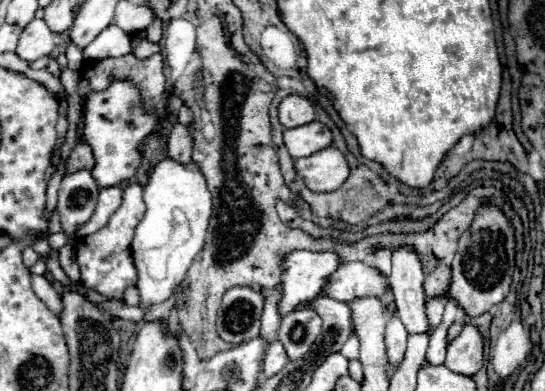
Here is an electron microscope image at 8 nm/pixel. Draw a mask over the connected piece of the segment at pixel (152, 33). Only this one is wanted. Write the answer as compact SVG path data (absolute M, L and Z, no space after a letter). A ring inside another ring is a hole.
M155 18L149 28L147 28L147 40L151 42L159 42L161 40L161 34L163 34L163 20L161 18Z

